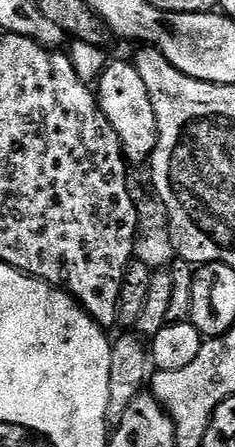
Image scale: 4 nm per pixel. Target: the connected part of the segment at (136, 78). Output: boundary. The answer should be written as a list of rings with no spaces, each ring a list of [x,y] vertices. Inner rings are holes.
[[[107,62],[96,84],[96,98],[98,106],[108,117],[112,129],[116,129],[120,137],[123,155],[131,164],[145,164],[156,147],[158,130],[156,115],[152,113],[152,101],[148,97],[148,89],[145,88],[140,73],[136,73],[133,62]]]

